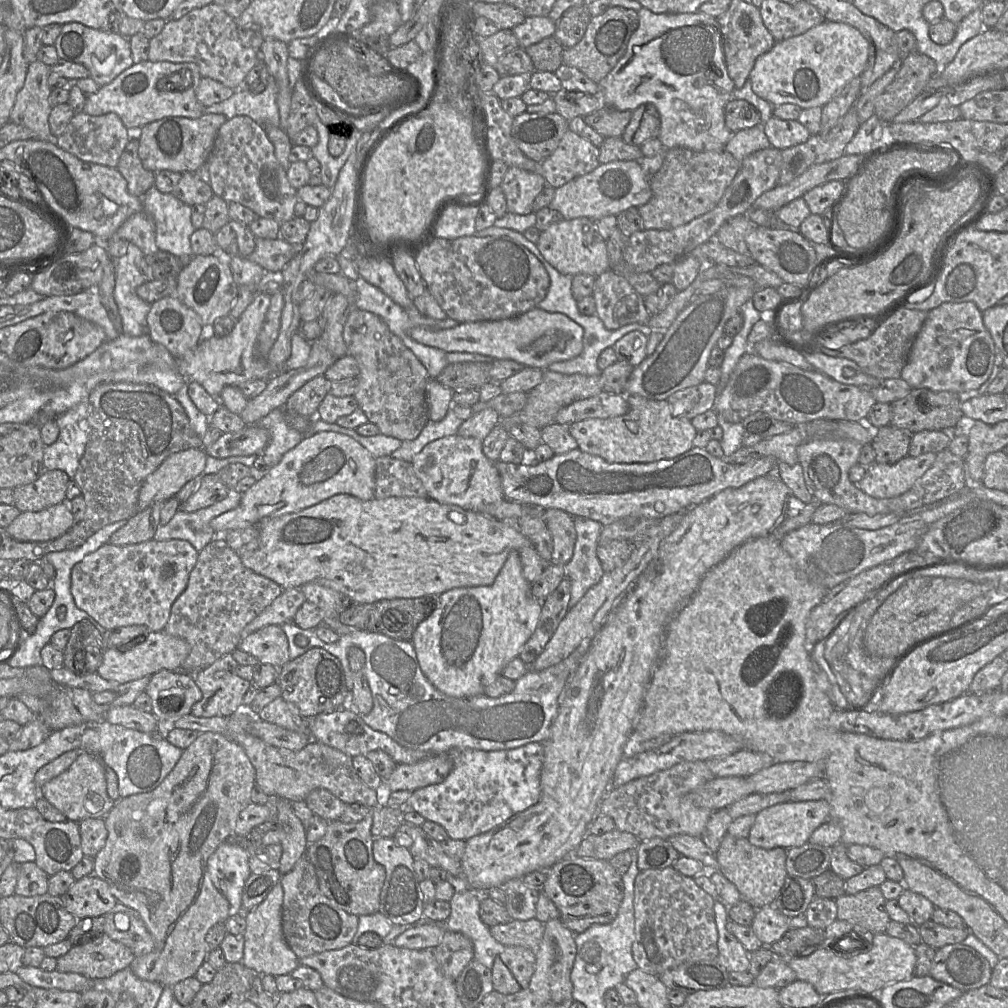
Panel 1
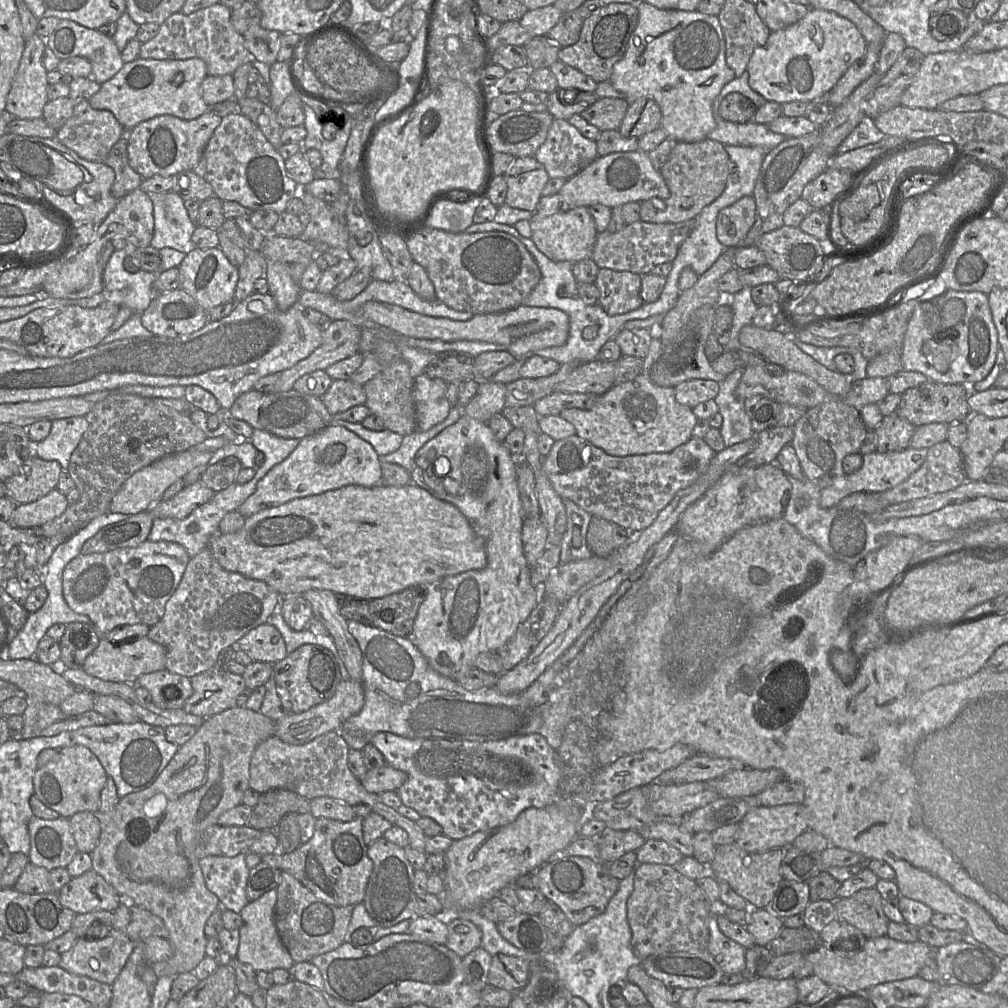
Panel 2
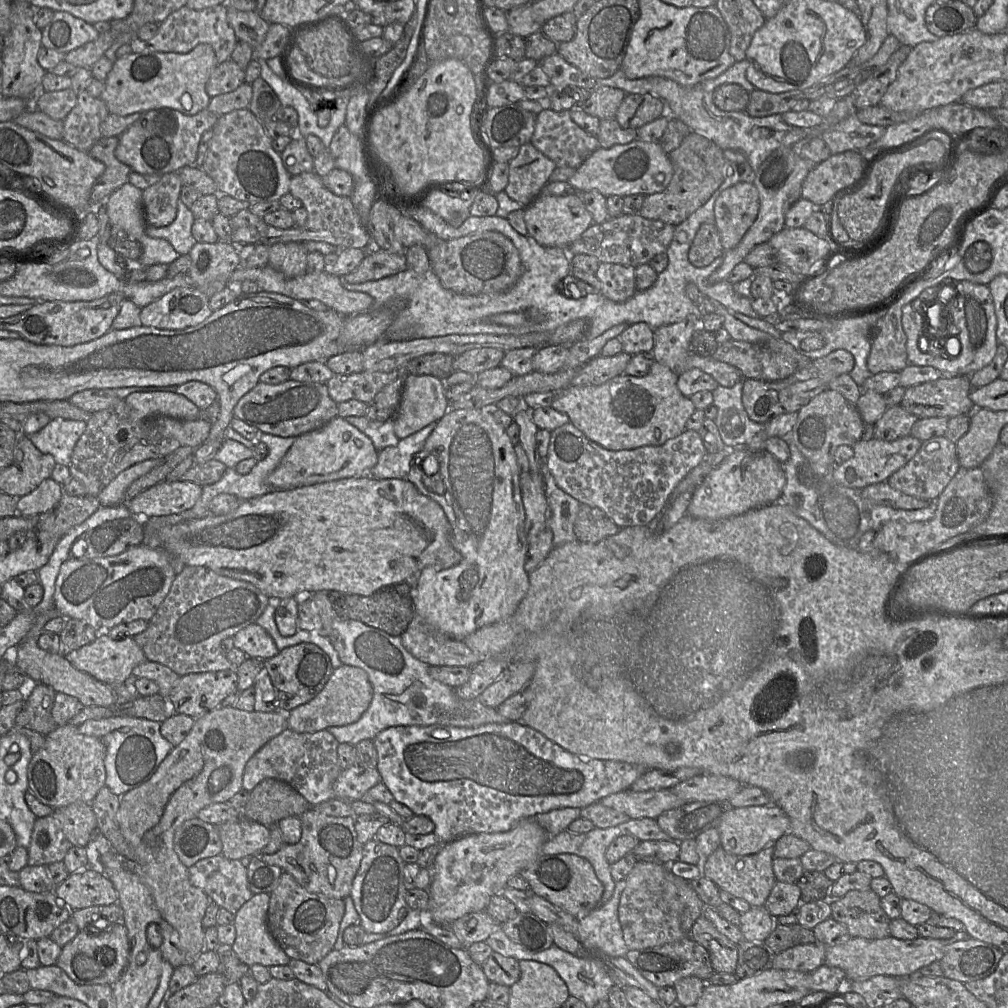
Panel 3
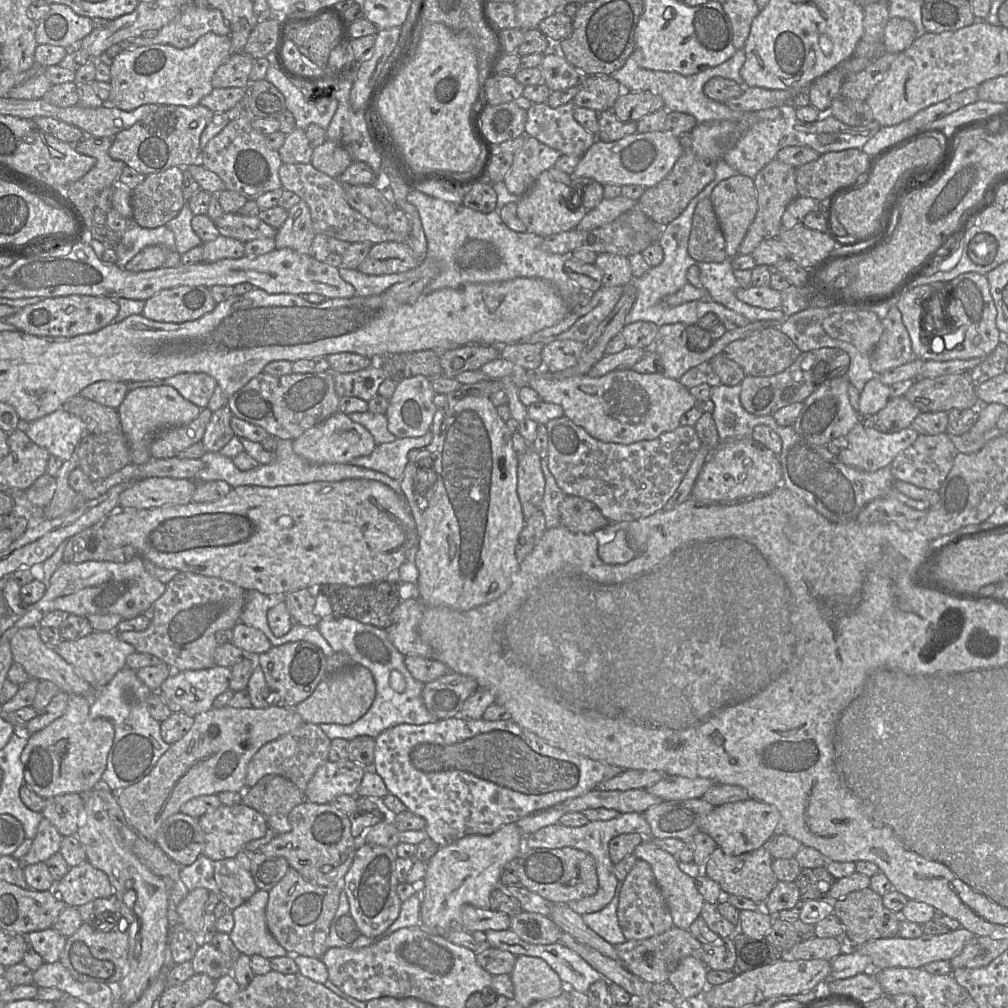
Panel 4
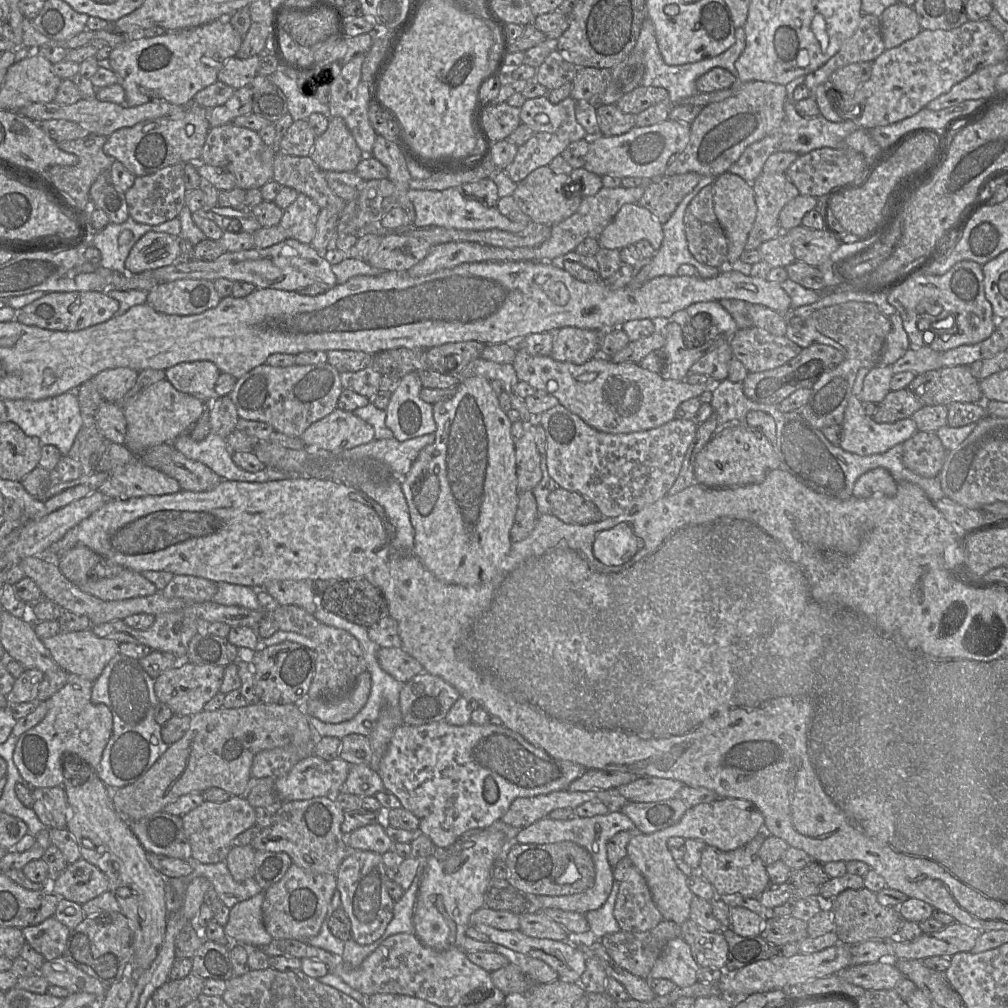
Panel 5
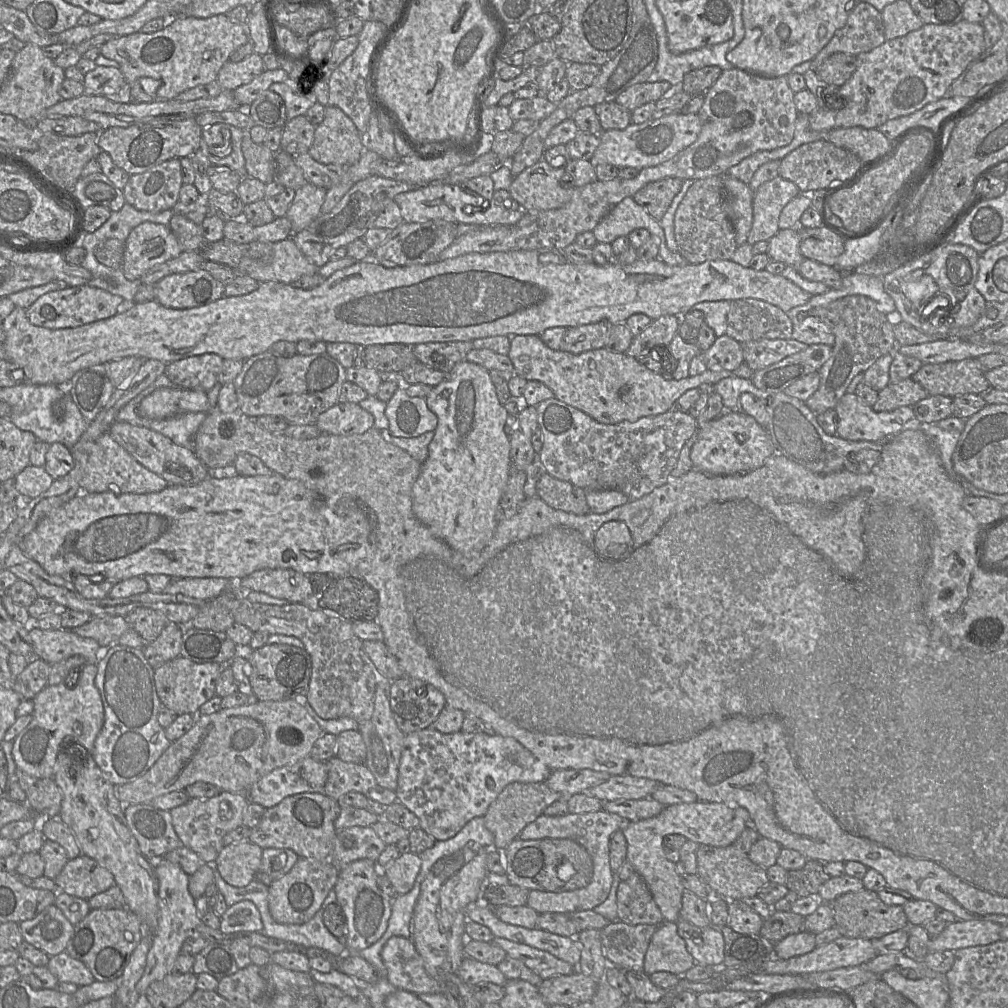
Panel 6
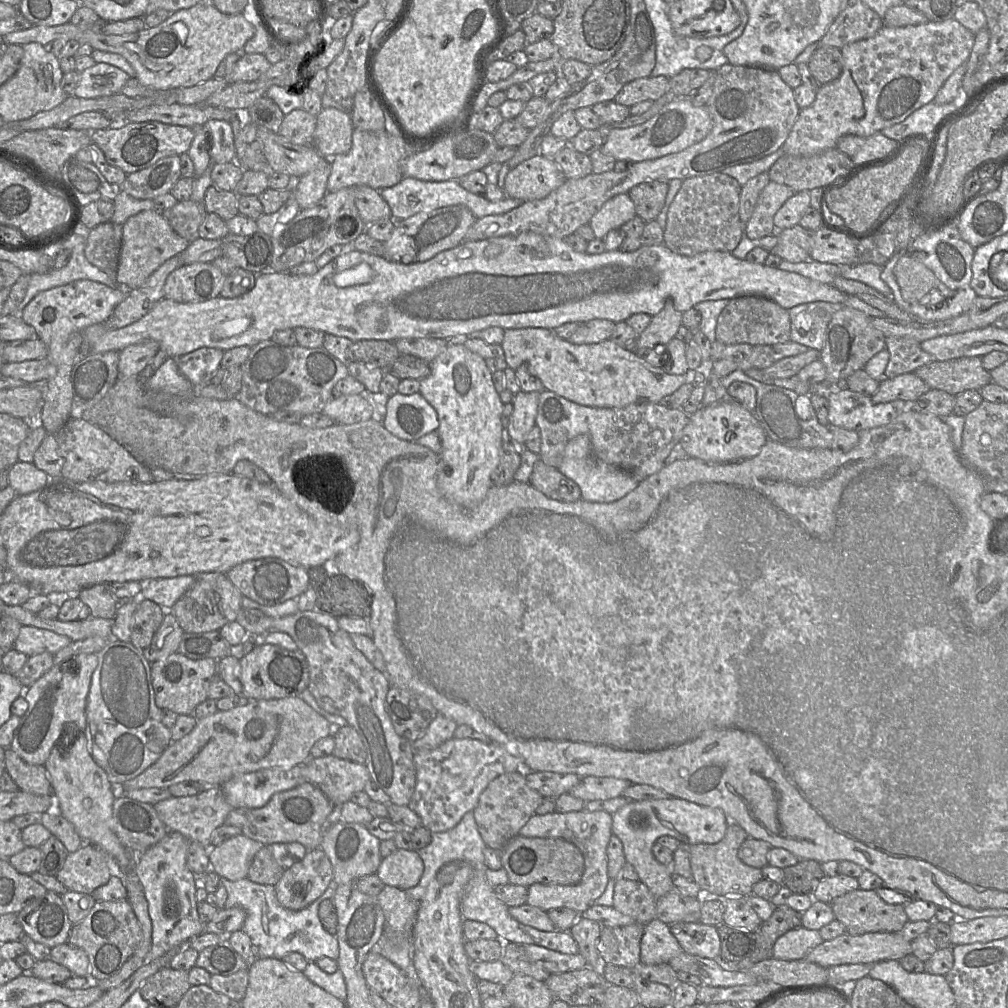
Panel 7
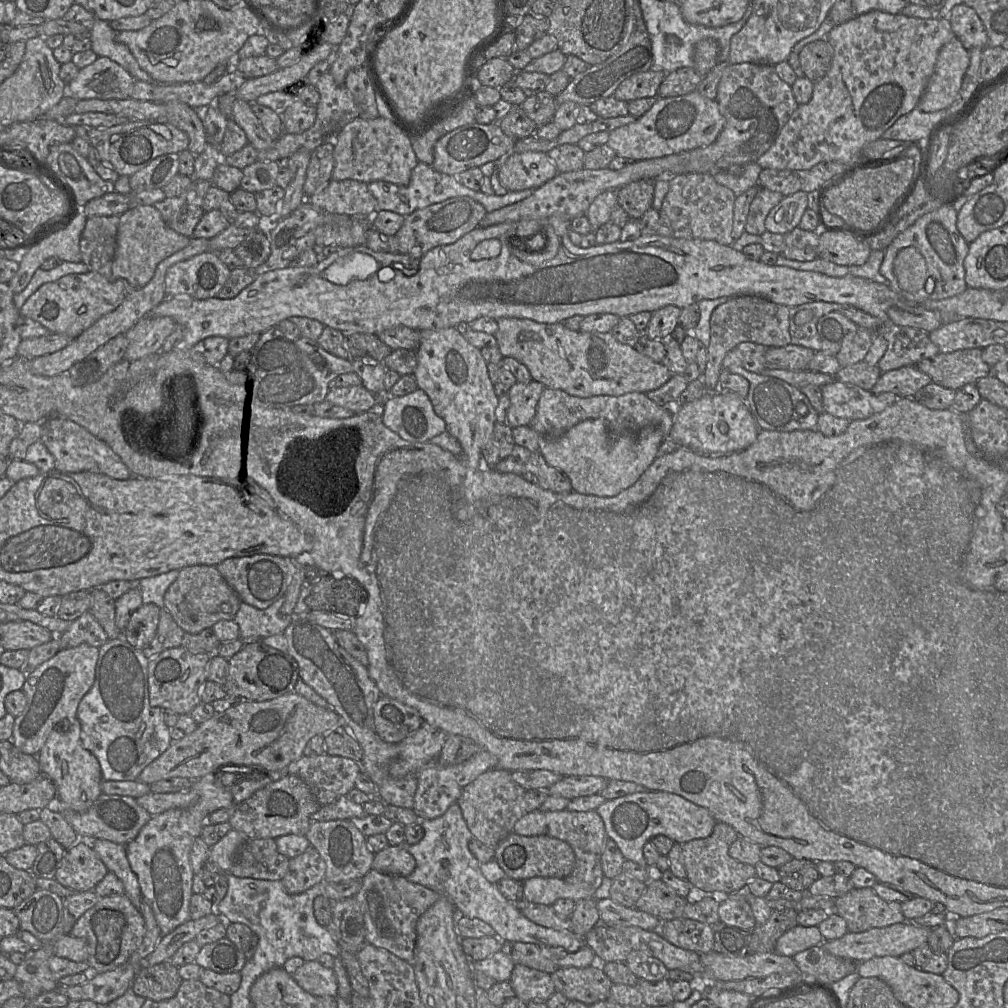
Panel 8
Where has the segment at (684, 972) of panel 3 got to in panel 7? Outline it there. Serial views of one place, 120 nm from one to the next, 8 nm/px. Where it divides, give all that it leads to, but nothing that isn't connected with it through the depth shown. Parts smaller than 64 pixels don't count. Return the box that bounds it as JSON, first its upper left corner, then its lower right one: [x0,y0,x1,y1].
[597,923,644,969]

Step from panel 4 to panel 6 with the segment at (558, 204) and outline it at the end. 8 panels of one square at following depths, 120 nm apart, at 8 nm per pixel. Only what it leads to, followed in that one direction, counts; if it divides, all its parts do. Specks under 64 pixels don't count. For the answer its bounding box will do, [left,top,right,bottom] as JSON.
[508,159,574,211]

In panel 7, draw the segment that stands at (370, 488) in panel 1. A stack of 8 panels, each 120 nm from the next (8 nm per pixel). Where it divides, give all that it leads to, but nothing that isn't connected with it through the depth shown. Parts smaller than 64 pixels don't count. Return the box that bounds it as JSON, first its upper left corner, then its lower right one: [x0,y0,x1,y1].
[323,394,373,424]

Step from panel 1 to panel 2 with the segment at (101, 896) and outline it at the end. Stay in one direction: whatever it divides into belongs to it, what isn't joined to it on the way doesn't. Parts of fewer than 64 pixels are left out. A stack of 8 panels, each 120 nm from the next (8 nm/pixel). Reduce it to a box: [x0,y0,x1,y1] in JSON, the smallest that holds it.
[58,869,122,914]

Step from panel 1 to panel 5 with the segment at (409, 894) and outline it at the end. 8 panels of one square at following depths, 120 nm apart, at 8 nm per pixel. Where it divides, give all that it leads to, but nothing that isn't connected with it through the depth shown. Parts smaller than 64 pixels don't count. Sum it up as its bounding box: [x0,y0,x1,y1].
[337,851,396,945]

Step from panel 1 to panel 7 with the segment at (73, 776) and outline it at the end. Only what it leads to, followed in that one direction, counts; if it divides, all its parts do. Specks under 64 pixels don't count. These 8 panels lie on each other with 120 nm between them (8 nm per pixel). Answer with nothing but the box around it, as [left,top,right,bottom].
[9,653,98,765]

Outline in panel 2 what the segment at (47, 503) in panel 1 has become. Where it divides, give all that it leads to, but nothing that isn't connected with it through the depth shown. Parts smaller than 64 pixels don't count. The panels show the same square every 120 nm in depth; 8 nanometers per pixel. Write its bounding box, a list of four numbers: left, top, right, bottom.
[3,455,62,504]

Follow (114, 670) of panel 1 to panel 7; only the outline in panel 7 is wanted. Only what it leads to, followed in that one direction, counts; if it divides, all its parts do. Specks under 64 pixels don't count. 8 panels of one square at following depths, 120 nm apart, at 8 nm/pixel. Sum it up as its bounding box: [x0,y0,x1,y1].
[13,625,71,657]

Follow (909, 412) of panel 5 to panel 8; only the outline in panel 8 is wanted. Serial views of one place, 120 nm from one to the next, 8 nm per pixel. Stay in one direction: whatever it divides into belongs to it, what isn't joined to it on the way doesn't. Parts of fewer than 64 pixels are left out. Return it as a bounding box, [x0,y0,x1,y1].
[871,365,931,398]

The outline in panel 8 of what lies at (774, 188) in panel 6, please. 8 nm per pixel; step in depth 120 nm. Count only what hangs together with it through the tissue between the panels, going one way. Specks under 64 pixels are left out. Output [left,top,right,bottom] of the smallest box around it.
[745,187,784,235]

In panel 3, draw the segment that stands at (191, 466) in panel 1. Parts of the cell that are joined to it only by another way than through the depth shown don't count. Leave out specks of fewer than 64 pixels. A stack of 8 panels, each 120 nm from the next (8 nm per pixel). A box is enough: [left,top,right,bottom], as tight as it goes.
[97,459,162,507]

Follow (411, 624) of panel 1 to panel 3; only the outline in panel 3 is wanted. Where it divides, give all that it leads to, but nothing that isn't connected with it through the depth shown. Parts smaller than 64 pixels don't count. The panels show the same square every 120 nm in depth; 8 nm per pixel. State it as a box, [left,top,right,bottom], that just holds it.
[329,583,415,636]

